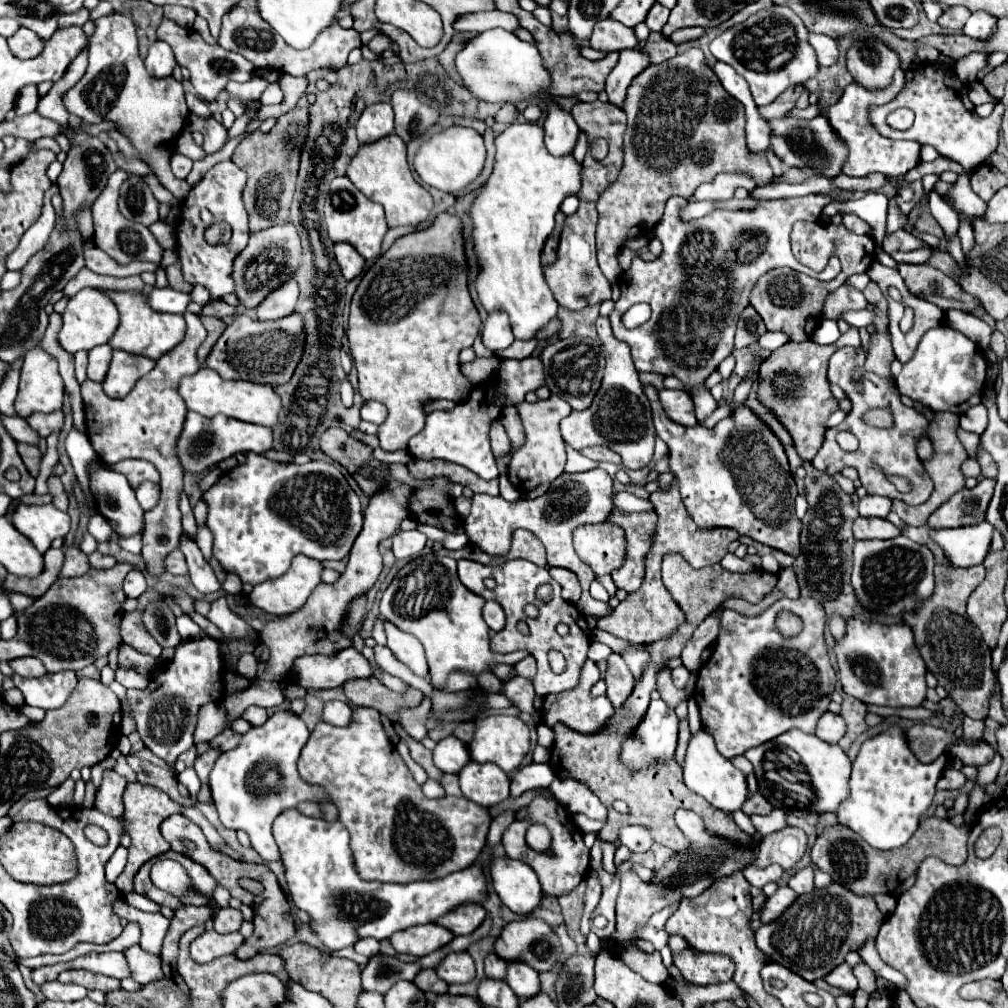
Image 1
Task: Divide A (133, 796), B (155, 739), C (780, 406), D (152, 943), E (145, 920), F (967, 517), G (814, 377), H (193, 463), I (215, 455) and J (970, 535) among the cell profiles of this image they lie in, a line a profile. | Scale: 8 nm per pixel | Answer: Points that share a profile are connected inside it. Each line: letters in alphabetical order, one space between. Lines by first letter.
A
B
C G
D E
F
H I
J

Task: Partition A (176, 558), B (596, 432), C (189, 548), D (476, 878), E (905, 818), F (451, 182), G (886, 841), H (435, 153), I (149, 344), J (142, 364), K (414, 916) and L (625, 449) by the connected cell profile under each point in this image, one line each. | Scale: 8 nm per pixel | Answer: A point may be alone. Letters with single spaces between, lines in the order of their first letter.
A
B L
C
D K
E G
F H
I
J

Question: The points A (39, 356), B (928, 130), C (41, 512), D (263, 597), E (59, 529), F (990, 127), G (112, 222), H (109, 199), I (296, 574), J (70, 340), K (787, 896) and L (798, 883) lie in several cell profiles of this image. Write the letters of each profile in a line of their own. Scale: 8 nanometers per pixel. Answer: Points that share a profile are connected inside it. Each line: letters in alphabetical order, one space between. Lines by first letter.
A
B F
C E
D I
G H
J
K
L

